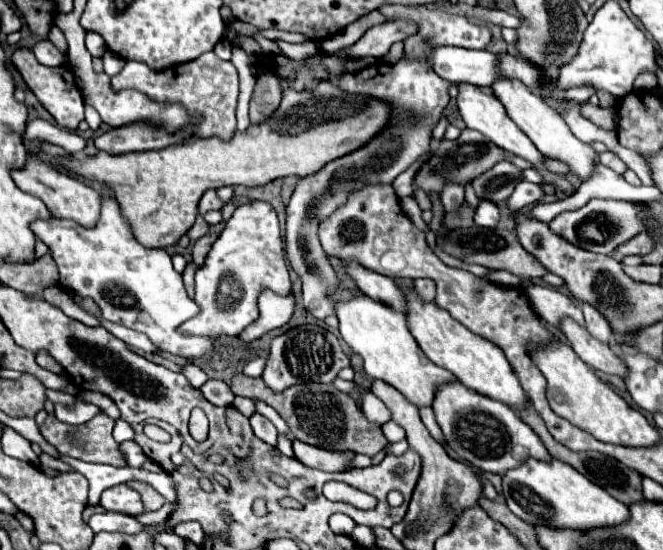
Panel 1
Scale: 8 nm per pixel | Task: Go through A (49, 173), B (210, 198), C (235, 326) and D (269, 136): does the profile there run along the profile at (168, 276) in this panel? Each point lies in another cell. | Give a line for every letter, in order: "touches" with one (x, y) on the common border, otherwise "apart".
A: touches (78, 223)
B: apart
C: touches (199, 307)
D: touches (132, 229)

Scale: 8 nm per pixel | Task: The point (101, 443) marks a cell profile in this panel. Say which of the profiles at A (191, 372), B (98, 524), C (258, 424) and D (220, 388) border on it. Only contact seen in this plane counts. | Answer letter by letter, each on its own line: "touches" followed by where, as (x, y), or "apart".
A: apart
B: apart
C: apart
D: apart

